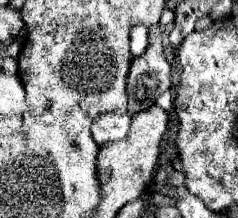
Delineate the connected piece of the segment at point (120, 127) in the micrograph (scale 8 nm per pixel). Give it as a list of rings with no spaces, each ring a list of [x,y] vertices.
[[[100,114],[92,122],[92,136],[98,146],[114,140],[122,140],[128,134],[130,116],[128,114]]]

